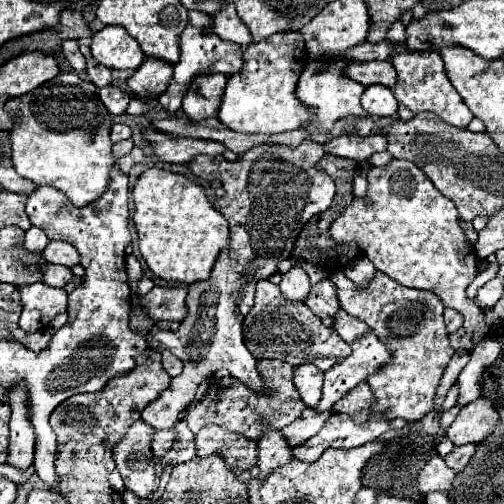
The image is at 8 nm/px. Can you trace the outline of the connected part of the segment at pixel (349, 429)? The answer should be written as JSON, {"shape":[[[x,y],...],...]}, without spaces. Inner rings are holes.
{"shape":[[[334,413],[334,417],[324,423],[320,433],[304,441],[304,445],[298,445],[292,453],[300,461],[316,461],[316,457],[320,457],[328,447],[352,449],[378,439],[382,433],[390,431],[390,423],[392,419],[384,413],[368,415],[366,423],[356,423],[354,417]]]}

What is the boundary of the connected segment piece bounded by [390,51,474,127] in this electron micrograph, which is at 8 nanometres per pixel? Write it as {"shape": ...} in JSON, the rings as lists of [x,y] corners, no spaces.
{"shape":[[[426,51],[426,53],[396,53],[392,59],[392,65],[398,71],[398,83],[394,87],[394,95],[398,103],[406,105],[410,111],[420,113],[420,111],[432,111],[438,115],[442,121],[454,127],[466,127],[472,121],[472,111],[468,105],[462,101],[462,97],[456,93],[452,87],[450,79],[446,77],[444,63],[438,51]]]}

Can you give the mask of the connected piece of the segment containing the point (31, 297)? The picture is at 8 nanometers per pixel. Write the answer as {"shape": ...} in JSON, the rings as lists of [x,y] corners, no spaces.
{"shape":[[[42,283],[22,285],[18,287],[22,301],[20,327],[24,331],[46,329],[48,323],[68,309],[68,293],[66,289],[56,289]]]}

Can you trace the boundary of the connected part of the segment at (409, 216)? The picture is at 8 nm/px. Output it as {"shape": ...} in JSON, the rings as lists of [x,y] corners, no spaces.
{"shape":[[[394,159],[384,167],[370,167],[366,203],[354,201],[332,223],[330,233],[332,233],[334,241],[338,241],[338,243],[356,241],[358,247],[364,251],[364,255],[374,263],[374,267],[378,271],[384,271],[394,281],[398,281],[406,287],[434,291],[444,301],[446,307],[456,309],[464,317],[464,331],[470,335],[470,339],[474,343],[482,341],[488,335],[488,327],[486,327],[482,309],[466,295],[466,287],[478,275],[476,251],[474,251],[472,243],[468,243],[464,237],[456,205],[448,197],[444,197],[414,163],[404,161],[404,159]]]}

